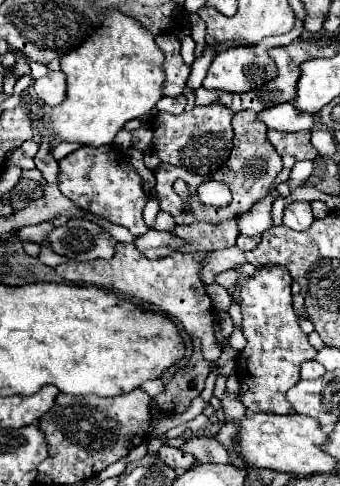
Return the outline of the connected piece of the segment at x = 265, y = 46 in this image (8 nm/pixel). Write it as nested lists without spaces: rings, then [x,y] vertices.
[[[296,18],[295,26],[283,34],[283,36],[273,36],[273,38],[265,38],[263,42],[255,44],[255,46],[247,46],[247,48],[231,48],[227,52],[221,52],[219,56],[215,56],[215,60],[209,66],[209,72],[203,80],[203,86],[207,90],[221,90],[221,92],[233,92],[233,94],[243,94],[247,90],[257,90],[263,84],[267,84],[271,78],[275,78],[277,74],[277,66],[275,62],[269,58],[267,50],[273,46],[283,46],[293,42],[295,38],[299,38],[303,34],[303,20]]]

